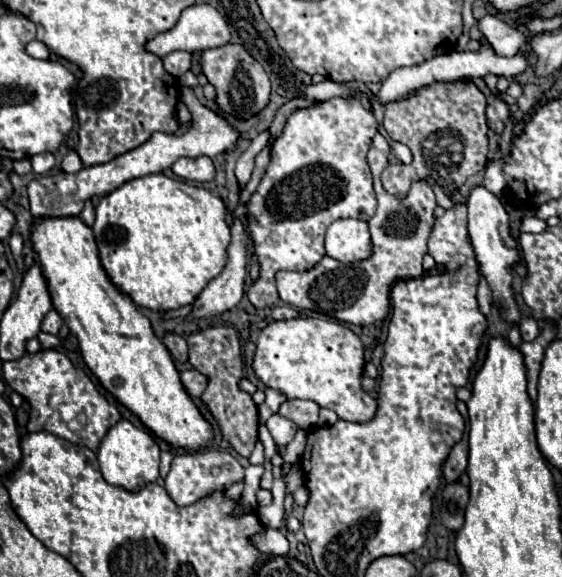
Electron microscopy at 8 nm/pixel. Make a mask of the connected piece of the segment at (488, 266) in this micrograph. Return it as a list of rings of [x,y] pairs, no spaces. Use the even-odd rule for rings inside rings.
[[[474,185],[468,191],[466,197],[466,207],[468,207],[468,235],[476,253],[476,259],[480,263],[480,269],[490,283],[490,289],[494,291],[494,299],[504,307],[504,317],[508,321],[516,321],[522,331],[522,341],[534,341],[540,335],[540,327],[534,319],[528,319],[520,315],[516,301],[512,299],[512,275],[510,275],[510,265],[516,263],[518,259],[518,249],[516,241],[508,233],[508,215],[500,203],[500,199],[488,191],[484,185]]]

